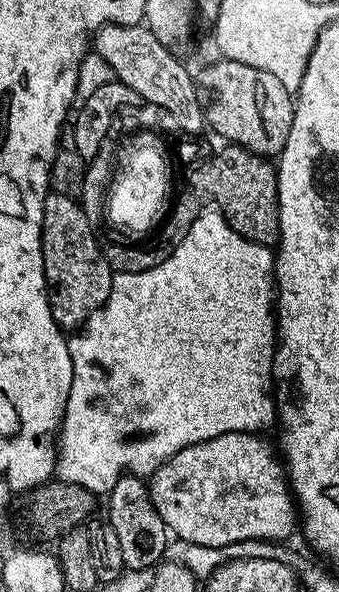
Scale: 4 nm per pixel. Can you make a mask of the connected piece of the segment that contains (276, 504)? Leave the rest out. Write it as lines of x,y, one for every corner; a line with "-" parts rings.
238,431
237,433
221,433
221,437
213,437
209,441
201,441
181,449
173,457
169,457
161,466
149,476
149,486
151,489
151,500
153,505
157,505
157,513
161,513
161,521
165,521
168,532
176,540
183,540
187,543
199,546
219,547
231,545
237,541
253,541
263,539
266,543
283,543
290,540
290,535
297,531
297,504
291,489
291,484
287,478
284,464
277,454
277,447
262,434
253,431

